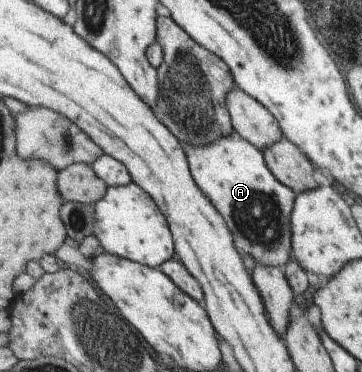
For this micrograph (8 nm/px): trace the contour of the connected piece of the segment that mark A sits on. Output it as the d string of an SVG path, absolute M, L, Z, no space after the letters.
M235 132L208 145L197 146L184 143L183 148L188 156L193 178L222 214L241 255L247 253L256 264L283 268L292 258L290 257L290 253L293 252L292 215L298 194L276 179L265 162L263 152Z

